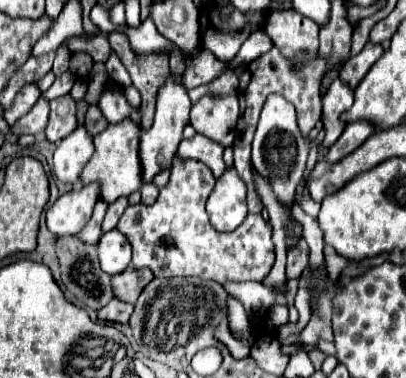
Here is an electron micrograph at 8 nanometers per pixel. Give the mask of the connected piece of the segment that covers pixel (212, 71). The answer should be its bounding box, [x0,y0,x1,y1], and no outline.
[184,49,230,89]

